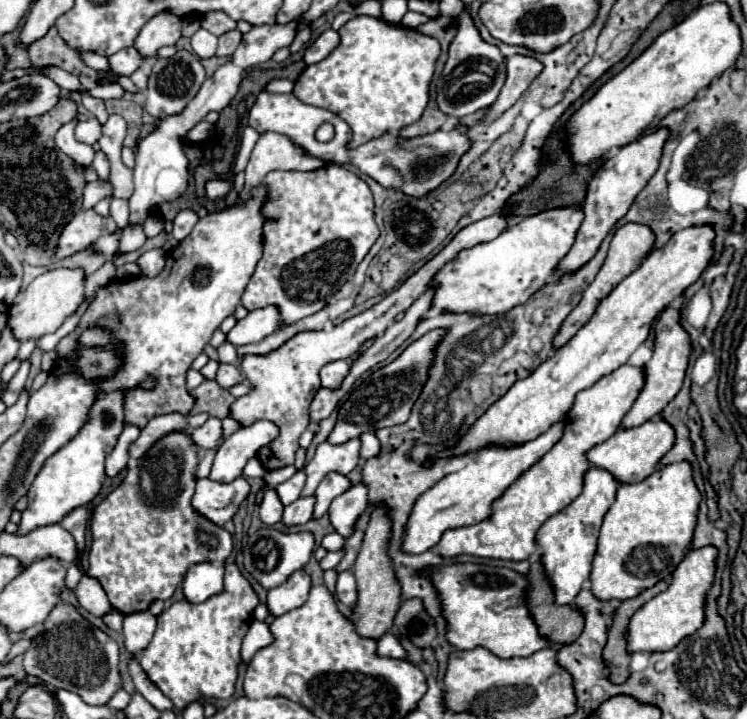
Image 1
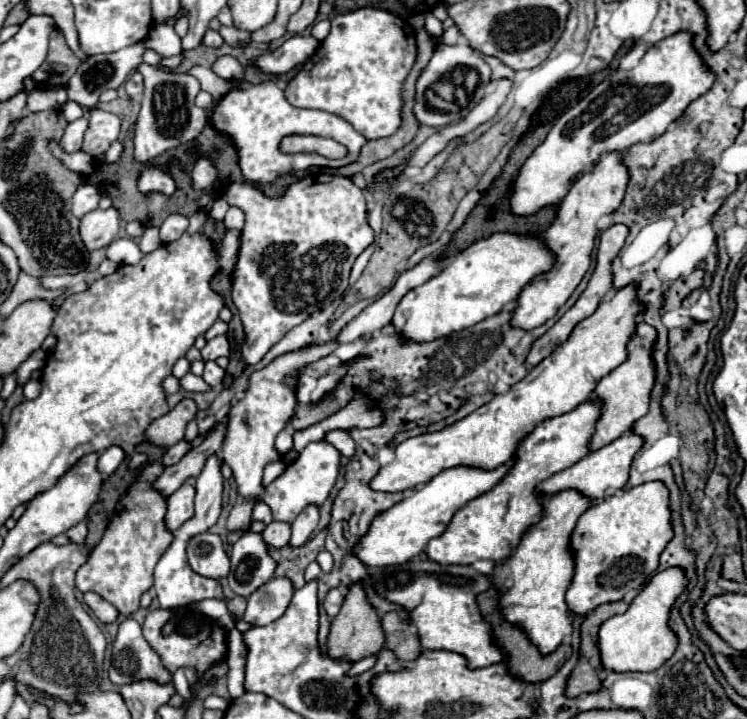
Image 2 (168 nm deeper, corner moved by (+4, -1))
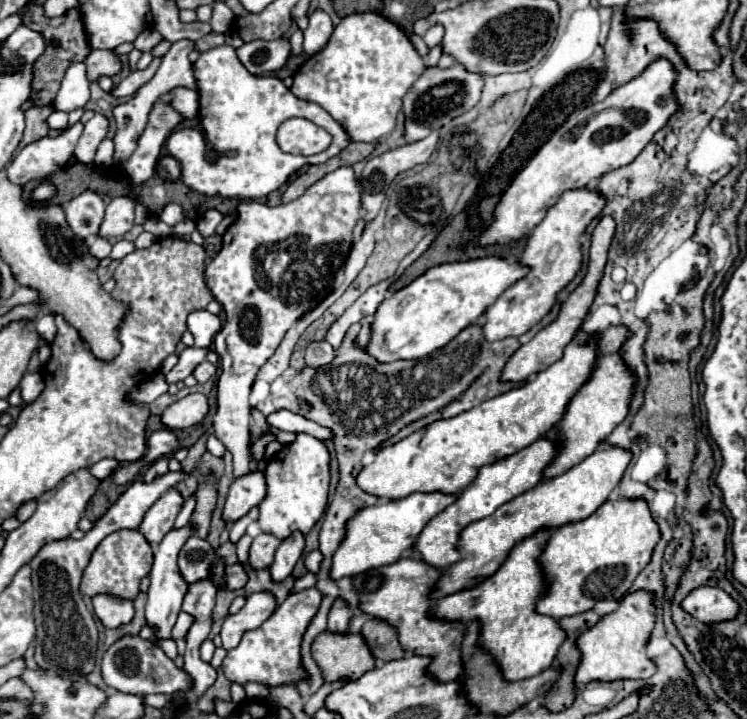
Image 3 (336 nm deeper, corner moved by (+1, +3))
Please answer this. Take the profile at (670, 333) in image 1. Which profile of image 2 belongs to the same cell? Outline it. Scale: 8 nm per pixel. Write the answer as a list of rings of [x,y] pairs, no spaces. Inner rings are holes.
[[[637,323],[637,331],[629,343],[629,357],[625,363],[615,367],[609,375],[605,375],[599,385],[595,387],[595,395],[603,401],[603,413],[595,425],[595,435],[591,439],[591,451],[605,447],[607,443],[615,441],[619,435],[627,433],[635,419],[641,419],[649,411],[649,401],[651,401],[651,391],[655,385],[655,361],[651,359],[651,347],[655,347],[657,331],[647,325],[647,323]]]

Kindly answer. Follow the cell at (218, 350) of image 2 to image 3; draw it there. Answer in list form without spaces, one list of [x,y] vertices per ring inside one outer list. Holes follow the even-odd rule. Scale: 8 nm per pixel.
[[[186,347],[186,349],[178,355],[178,363],[176,363],[176,367],[164,375],[166,383],[170,383],[170,385],[172,385],[172,383],[184,381],[188,375],[192,375],[194,367],[206,359],[206,351],[208,351],[208,349]]]

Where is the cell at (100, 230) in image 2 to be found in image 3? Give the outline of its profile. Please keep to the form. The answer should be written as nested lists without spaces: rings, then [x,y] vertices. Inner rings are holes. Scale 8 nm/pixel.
[[[116,197],[106,207],[104,221],[100,225],[100,237],[122,237],[134,225],[134,203],[130,197]]]

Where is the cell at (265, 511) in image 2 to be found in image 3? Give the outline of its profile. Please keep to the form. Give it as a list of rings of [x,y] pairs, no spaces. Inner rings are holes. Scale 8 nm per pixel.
[[[254,507],[250,513],[246,513],[240,521],[236,521],[232,527],[230,527],[230,543],[238,543],[238,539],[246,533],[246,527],[250,523],[258,521],[258,507]]]

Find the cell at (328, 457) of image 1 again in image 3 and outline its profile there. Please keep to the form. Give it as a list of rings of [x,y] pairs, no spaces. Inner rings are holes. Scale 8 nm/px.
[[[298,433],[292,443],[284,445],[280,453],[268,461],[268,467],[264,471],[266,497],[258,505],[260,509],[258,525],[264,533],[270,533],[280,541],[290,537],[294,531],[300,531],[302,535],[310,533],[310,529],[322,517],[328,501],[330,487],[328,463],[330,463],[328,449],[318,439],[306,433]]]

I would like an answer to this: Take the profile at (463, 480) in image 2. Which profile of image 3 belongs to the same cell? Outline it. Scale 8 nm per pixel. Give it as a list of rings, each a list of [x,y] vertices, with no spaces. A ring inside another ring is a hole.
[[[412,493],[398,501],[384,501],[372,507],[360,509],[350,523],[346,523],[346,535],[342,543],[338,545],[338,551],[332,557],[330,577],[334,581],[342,577],[354,577],[368,569],[378,569],[382,565],[390,565],[400,559],[402,551],[410,549],[414,545],[414,539],[418,537],[418,531],[434,517],[442,507],[448,507],[454,501],[454,495],[444,493]]]

